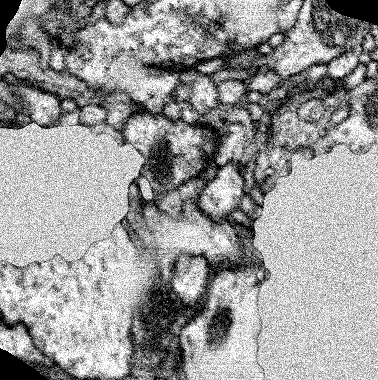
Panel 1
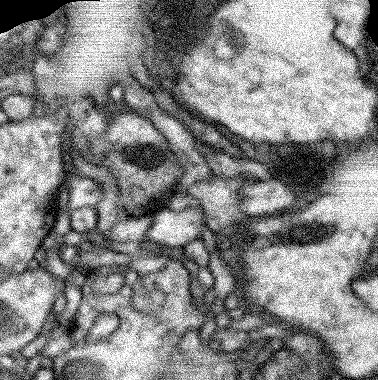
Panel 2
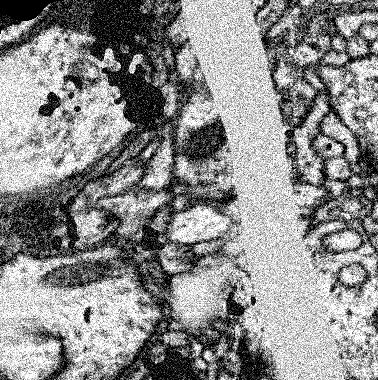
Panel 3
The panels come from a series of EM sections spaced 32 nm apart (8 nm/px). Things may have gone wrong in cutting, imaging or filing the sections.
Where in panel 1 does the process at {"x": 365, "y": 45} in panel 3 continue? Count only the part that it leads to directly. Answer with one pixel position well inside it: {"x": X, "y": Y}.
{"x": 117, "y": 10}

